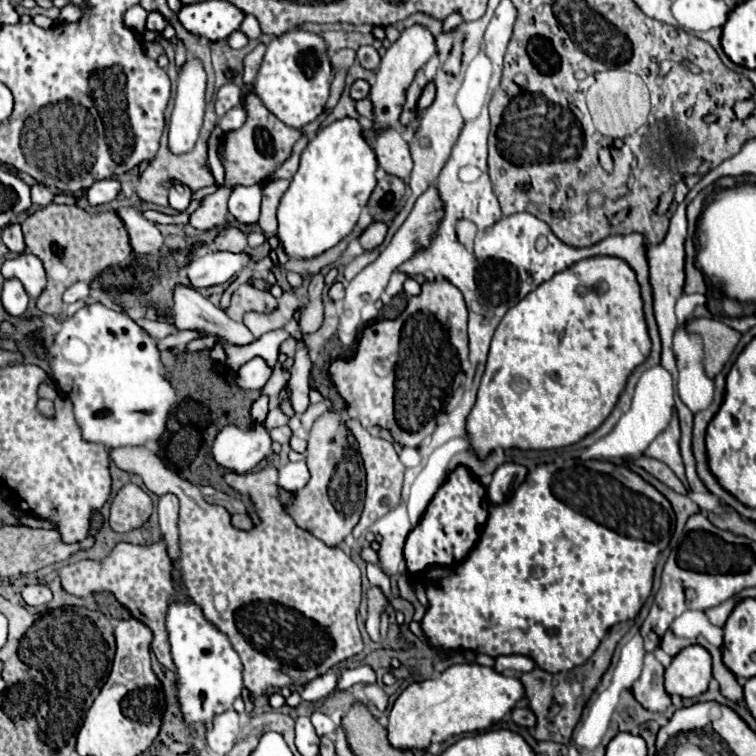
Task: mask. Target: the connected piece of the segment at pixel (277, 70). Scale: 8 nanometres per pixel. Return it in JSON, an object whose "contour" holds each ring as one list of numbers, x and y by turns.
{"contour":[[294,27,280,37,274,37,266,45,266,53,252,83,252,89,270,113,274,113,282,123,300,129,324,111,330,83,332,67,326,53,324,37,320,33]]}

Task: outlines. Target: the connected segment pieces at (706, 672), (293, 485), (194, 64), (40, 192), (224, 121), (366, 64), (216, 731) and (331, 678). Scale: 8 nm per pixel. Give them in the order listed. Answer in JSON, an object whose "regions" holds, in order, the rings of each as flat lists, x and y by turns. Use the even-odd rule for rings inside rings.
{"regions":[[[702,645,684,647,666,669,666,691,684,699,708,689,712,679,712,657]],[[298,461,298,463,288,463,284,467,280,467,280,479,278,485,284,487,286,491,294,493,300,487,304,487,310,479,310,471,306,467,306,461]],[[186,59,178,71,174,111,170,119,170,151,188,153,200,133,204,117,206,71,200,59]],[[36,183,36,185,32,185,32,203,40,205,40,207,46,207,46,205,54,203,54,193,50,193,46,185]],[[238,105,238,107,232,107,224,117,220,117,218,127,224,133,228,133,228,131,234,131,234,129,240,129,244,121,246,121,246,109,244,109,244,105]],[[362,45,356,51,356,59,360,61,360,65,364,69,370,69,370,71,376,71,378,65,380,65,380,55,378,55,378,51,372,45]],[[228,709,216,715,216,719,212,719,212,727,206,731,206,741,214,753,226,755,238,741,238,735,240,735,238,713,234,709]],[[328,671,328,673,312,679,312,681,304,687,302,699,306,699,306,701,324,699,324,697,328,697,328,695,336,689,336,683,338,683,338,673,336,673,336,671]]]}

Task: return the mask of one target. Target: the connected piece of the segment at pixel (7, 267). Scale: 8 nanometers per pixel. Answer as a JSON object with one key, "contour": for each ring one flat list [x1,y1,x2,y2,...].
{"contour":[[24,251,24,253,16,255,14,259,4,261,2,275,6,279,18,277,32,299,36,299,44,291,44,287,46,287,44,267,42,267,40,259,36,259,36,255,32,255,30,251]]}

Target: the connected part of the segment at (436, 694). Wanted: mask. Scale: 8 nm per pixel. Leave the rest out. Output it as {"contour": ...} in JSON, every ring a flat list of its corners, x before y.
{"contour":[[476,663,452,665,438,679,412,683,400,693,388,717,388,741,396,749,422,751,430,743,488,729,510,713,522,695,524,685,518,677,506,677]]}

